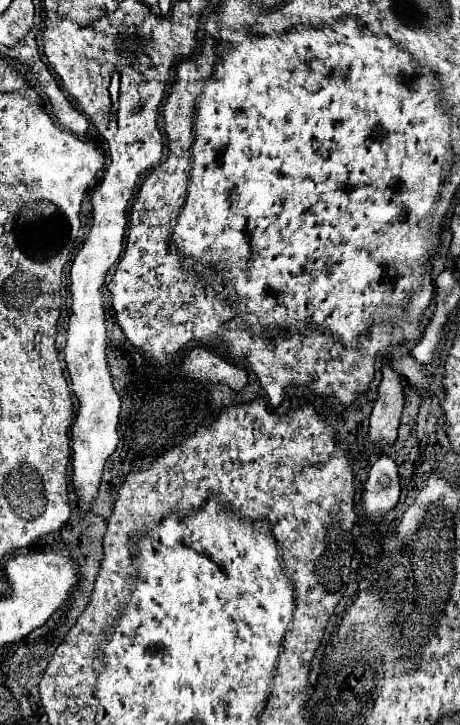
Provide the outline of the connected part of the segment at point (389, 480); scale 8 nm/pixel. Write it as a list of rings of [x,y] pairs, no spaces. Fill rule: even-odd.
[[[380,455],[380,459],[372,465],[368,473],[368,481],[364,485],[364,511],[370,519],[378,519],[396,507],[400,495],[400,479],[398,467],[388,455]]]

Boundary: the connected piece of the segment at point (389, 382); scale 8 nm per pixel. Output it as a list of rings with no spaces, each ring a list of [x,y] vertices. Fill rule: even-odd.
[[[384,365],[382,383],[378,387],[378,399],[370,415],[372,445],[384,447],[394,443],[402,407],[404,407],[404,391],[400,375],[394,369],[390,369],[390,365]]]

